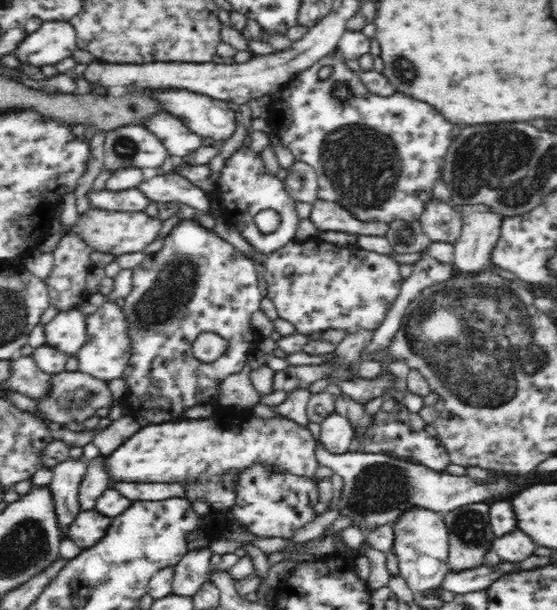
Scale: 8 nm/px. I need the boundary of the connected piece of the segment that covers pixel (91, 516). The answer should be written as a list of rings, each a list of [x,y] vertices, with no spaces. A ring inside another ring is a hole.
[[[80,509],[78,515],[67,523],[64,534],[82,549],[92,545],[103,534],[109,521],[108,516],[95,510]]]

